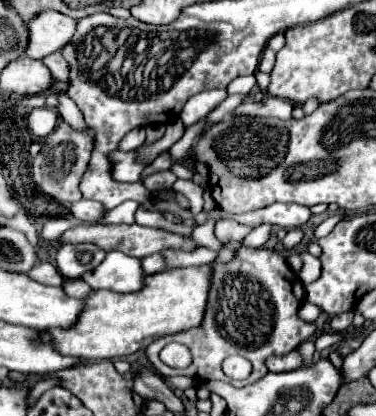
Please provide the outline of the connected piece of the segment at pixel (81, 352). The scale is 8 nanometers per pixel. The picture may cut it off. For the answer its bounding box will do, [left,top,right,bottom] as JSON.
[49,264,213,360]

